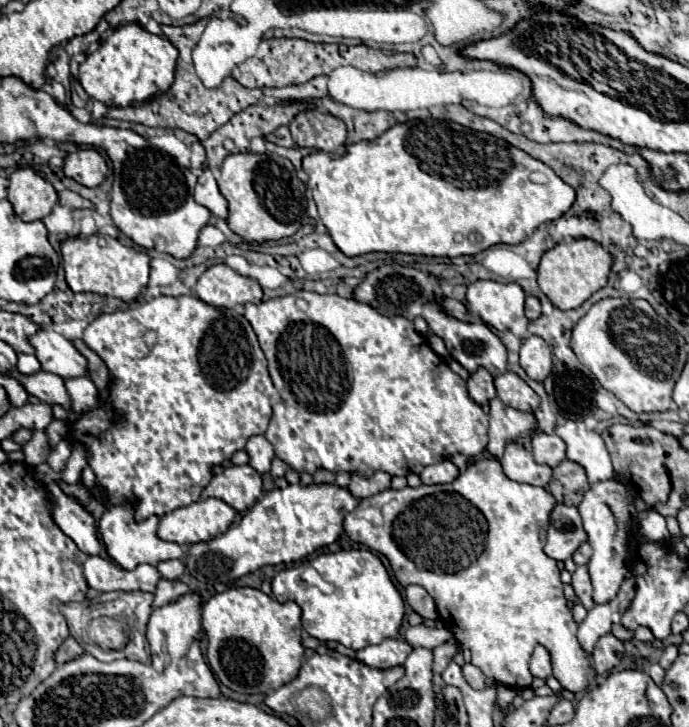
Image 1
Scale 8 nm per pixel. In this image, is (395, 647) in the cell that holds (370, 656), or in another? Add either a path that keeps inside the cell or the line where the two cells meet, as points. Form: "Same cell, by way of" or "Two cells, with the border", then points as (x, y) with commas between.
Same cell, by way of (386, 645)

